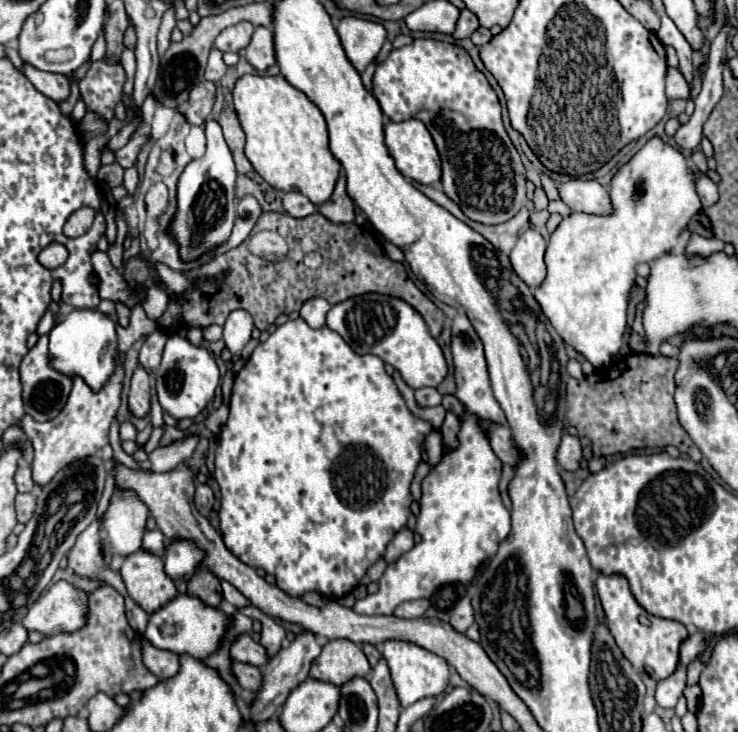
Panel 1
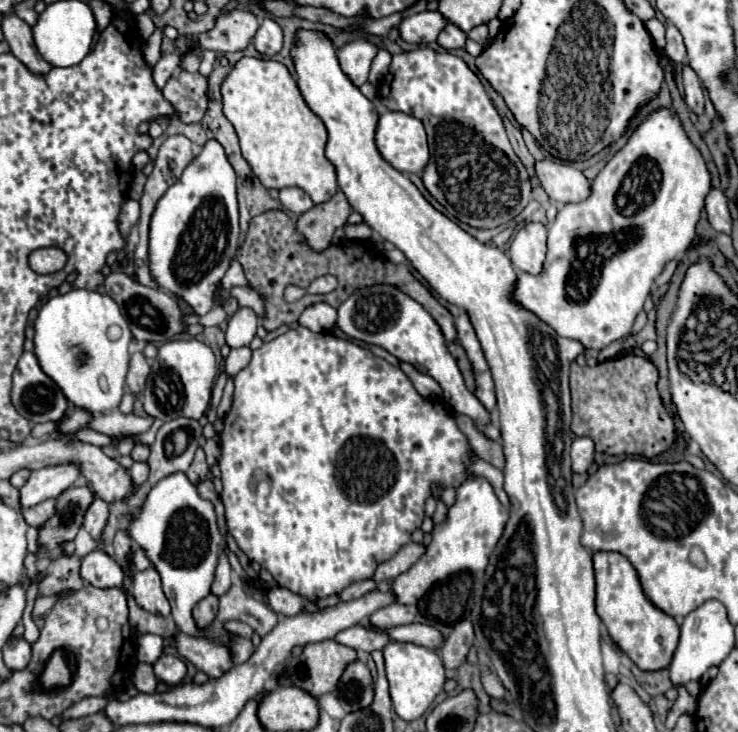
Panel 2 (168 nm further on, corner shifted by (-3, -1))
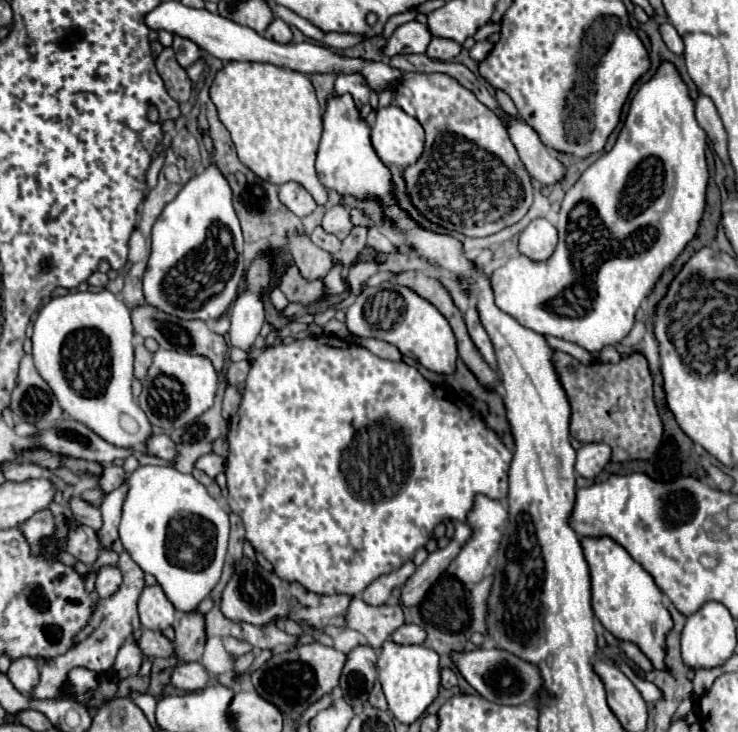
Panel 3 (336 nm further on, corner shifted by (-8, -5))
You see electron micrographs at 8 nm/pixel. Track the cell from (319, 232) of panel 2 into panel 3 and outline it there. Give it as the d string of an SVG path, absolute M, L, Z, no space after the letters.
M290 234L288 236L288 246L294 256L298 272L308 280L318 280L326 276L326 272L332 268L332 256L324 252L322 248L314 246L308 236L300 234Z

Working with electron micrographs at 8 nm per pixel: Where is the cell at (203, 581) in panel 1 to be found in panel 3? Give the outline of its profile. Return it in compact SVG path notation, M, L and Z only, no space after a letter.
M180 614L176 636L174 636L174 658L176 664L184 662L198 662L204 652L206 632L204 632L204 618L202 614Z

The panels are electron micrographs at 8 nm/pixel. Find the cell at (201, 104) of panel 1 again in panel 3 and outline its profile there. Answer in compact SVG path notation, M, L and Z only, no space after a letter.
M164 48L158 54L158 58L156 58L156 70L158 70L160 78L164 80L164 86L166 86L168 94L176 102L190 100L192 82L190 82L186 70L176 62L176 56L174 56L174 50L172 48Z

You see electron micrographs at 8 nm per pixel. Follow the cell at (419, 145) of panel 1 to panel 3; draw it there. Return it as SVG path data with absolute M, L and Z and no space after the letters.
M396 104L376 112L370 138L382 162L392 162L402 168L414 164L424 148L424 128Z

